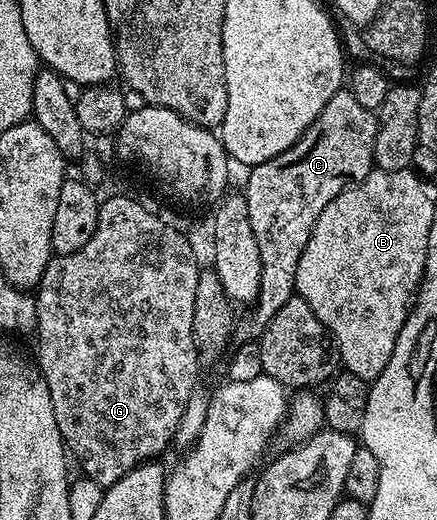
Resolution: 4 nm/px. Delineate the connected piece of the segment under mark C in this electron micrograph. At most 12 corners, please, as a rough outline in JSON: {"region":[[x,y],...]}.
{"region":[[341,88],[250,167],[261,282],[233,338],[296,297],[317,216],[375,166],[376,111]]}

